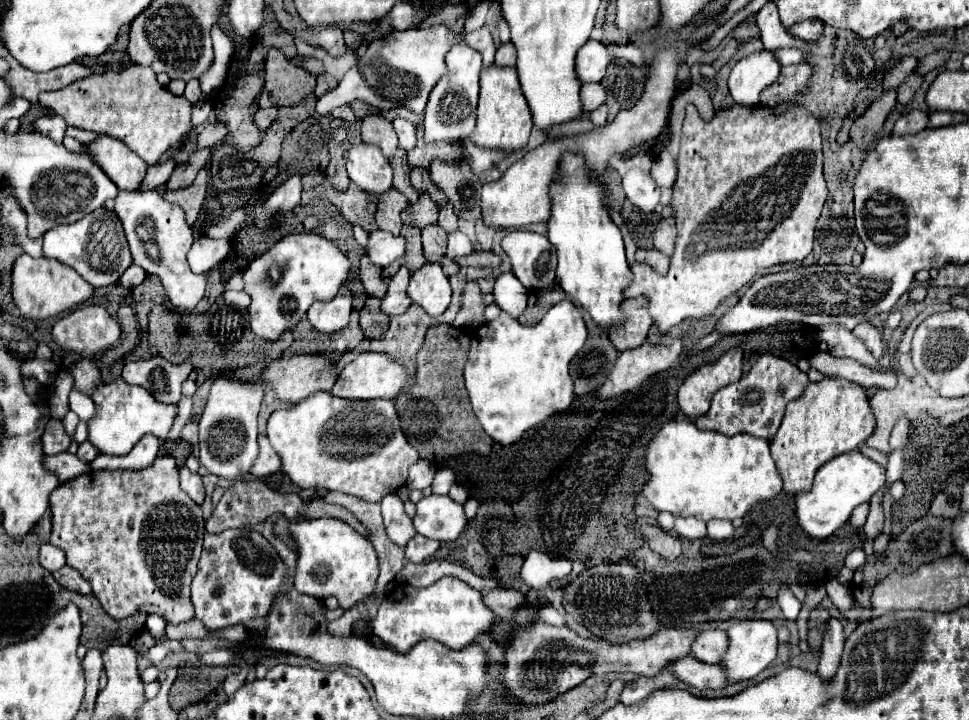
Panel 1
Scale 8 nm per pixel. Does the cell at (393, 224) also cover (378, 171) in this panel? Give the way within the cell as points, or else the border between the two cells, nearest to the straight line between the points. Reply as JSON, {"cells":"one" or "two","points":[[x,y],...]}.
{"cells":"two","points":[[377,195],[381,195],[381,193],[384,193],[386,190],[389,190],[392,187]]}

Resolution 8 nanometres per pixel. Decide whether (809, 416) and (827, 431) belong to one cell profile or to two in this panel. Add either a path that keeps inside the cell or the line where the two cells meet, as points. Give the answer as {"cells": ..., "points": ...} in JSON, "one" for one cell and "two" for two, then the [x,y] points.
{"cells":"one","points":[[818,417]]}

